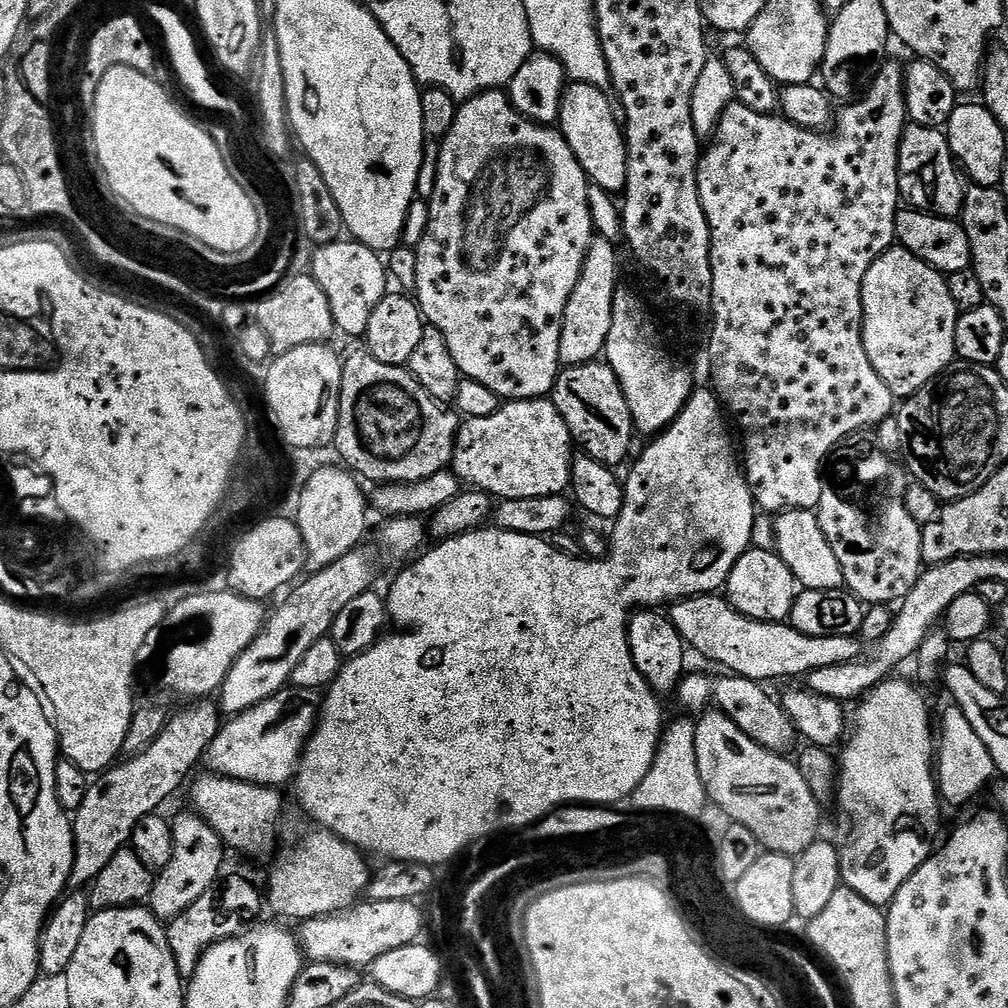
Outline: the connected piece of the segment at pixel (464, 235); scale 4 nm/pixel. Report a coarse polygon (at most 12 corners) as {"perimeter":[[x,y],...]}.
{"perimeter":[[507,91],[440,141],[414,299],[461,377],[547,397],[590,181]]}

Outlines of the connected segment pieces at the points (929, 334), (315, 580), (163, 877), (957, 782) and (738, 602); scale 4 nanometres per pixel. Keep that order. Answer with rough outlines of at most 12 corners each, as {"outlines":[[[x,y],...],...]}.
{"outlines":[[[893,246],[862,282],[864,349],[893,397],[956,355],[948,281]],[[356,548],[305,575],[226,674],[221,713],[285,689],[339,611],[375,585]],[[195,811],[171,817],[173,853],[146,901],[161,922],[222,876],[224,841]],[[956,705],[938,732],[937,789],[970,801],[996,763]],[[774,550],[740,555],[728,603],[751,620],[787,621],[798,585]]]}

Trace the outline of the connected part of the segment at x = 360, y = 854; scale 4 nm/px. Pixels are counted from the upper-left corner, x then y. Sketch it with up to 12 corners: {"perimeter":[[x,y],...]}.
{"perimeter":[[315,831],[282,849],[267,907],[295,922],[343,912],[365,853]]}

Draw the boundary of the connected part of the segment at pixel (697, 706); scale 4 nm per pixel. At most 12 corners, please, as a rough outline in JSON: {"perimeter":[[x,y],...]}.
{"perimeter":[[689,675],[678,697],[700,714],[715,705],[758,746],[791,753],[794,722],[763,683]]}

